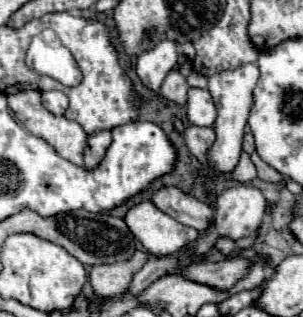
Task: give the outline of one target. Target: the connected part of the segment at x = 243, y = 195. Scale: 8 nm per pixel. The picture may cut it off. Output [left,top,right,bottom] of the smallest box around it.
[214,185,266,237]

